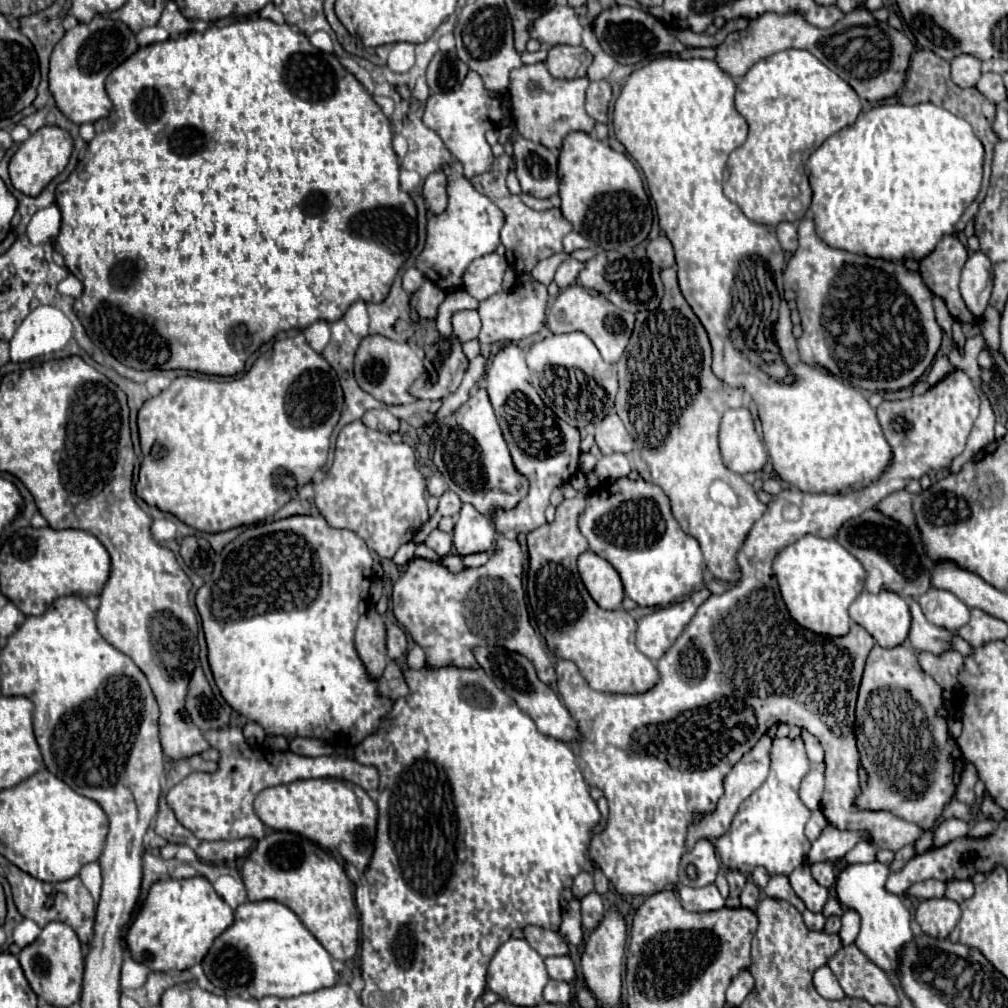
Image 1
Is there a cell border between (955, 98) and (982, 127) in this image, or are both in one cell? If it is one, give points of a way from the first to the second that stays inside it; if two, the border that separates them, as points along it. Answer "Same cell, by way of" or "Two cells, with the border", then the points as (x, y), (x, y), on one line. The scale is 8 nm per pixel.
Same cell, by way of (968, 112)

